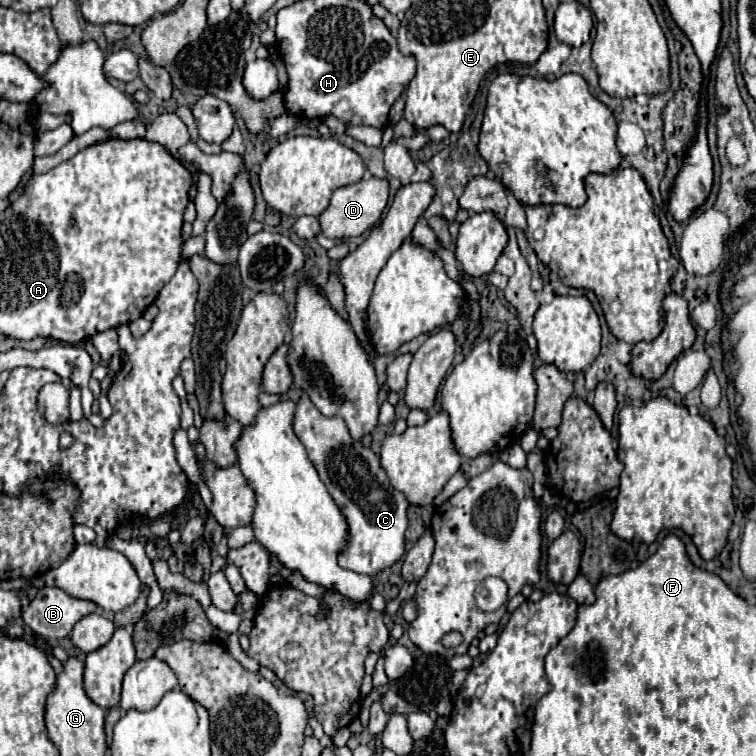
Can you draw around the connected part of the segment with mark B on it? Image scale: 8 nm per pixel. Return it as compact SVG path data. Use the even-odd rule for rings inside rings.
M44 586L24 610L22 620L44 638L64 638L78 620L96 610L98 606L90 600L72 598L56 586Z

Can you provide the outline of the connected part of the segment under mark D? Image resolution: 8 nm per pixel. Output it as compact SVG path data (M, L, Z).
M362 178L354 184L342 186L332 194L330 206L320 214L320 228L322 234L328 238L348 238L360 236L372 224L378 222L382 210L388 202L388 180L382 178Z

